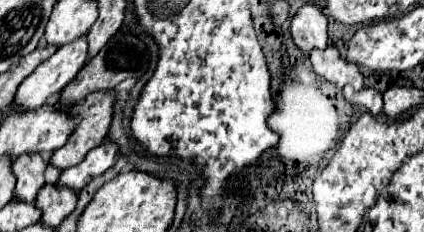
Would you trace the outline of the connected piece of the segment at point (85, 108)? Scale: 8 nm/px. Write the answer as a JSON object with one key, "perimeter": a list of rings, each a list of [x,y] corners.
{"perimeter":[[[111,89],[111,91],[95,91],[87,95],[87,99],[81,105],[75,105],[71,113],[81,121],[75,127],[69,141],[51,155],[51,165],[59,169],[73,167],[81,163],[93,147],[99,147],[109,133],[115,101],[117,93]]]}

